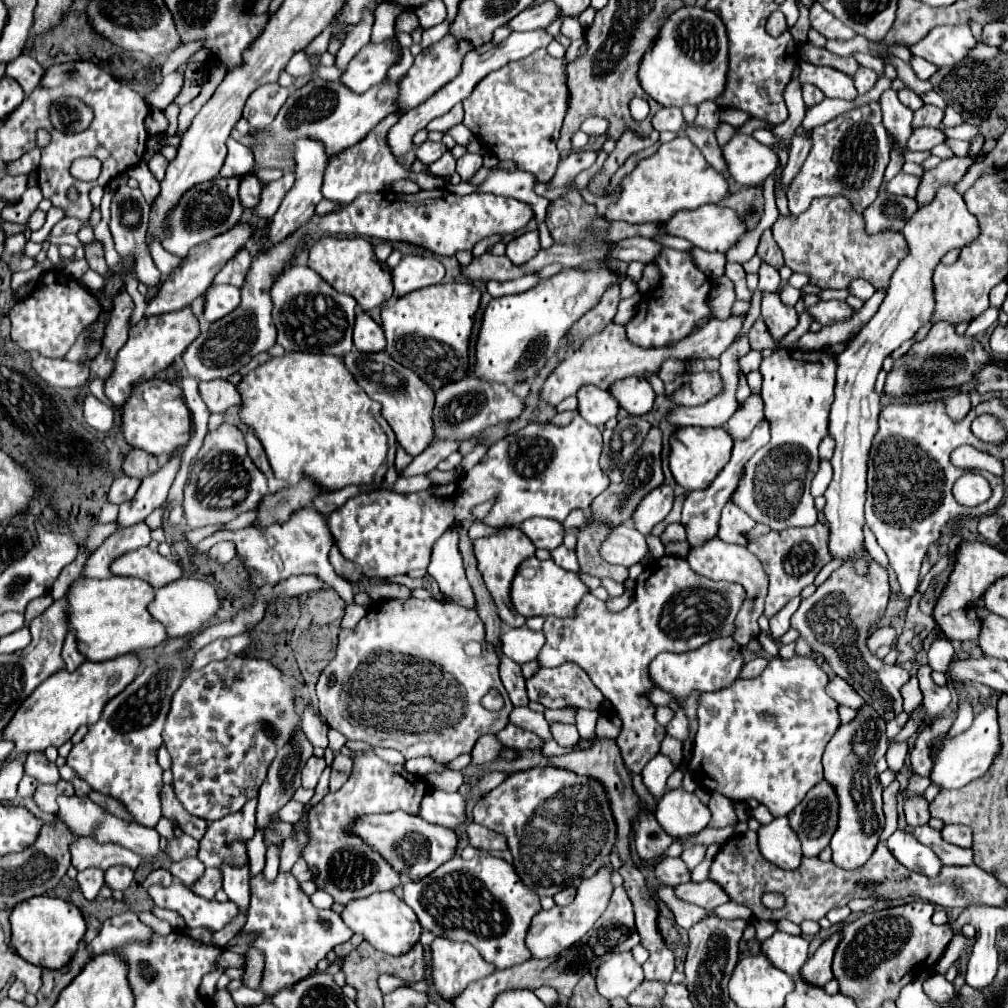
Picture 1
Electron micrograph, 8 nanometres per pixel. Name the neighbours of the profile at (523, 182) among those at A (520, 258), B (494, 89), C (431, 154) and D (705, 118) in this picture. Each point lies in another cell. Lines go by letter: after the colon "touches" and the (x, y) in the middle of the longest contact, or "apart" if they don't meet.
A: touches (538, 239)
B: touches (528, 173)
C: apart
D: apart

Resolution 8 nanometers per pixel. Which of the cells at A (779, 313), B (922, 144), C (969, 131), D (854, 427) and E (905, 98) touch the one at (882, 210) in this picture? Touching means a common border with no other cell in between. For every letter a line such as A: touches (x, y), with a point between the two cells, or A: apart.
A: apart
B: apart
C: apart
D: touches (910, 218)
E: apart

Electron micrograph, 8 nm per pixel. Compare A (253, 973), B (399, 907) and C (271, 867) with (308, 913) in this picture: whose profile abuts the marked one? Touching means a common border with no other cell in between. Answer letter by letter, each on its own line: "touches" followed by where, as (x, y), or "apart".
A: touches (264, 962)
B: touches (346, 924)
C: touches (269, 881)

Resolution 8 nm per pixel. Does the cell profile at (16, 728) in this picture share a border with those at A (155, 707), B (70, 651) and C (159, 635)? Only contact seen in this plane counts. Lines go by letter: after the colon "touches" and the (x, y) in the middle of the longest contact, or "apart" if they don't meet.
A: touches (109, 701)
B: touches (75, 669)
C: touches (112, 658)

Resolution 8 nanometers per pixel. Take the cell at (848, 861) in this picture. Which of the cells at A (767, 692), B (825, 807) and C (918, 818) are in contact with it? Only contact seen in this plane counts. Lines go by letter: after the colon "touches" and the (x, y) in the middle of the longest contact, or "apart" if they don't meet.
A: touches (824, 750)
B: touches (837, 808)
C: apart

